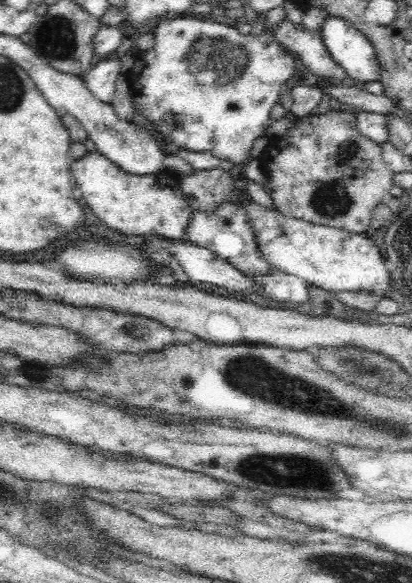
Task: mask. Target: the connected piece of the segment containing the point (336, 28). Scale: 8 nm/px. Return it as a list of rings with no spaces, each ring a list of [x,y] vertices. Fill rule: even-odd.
[[[328,17],[322,25],[322,39],[332,59],[356,79],[360,85],[378,81],[382,69],[376,59],[374,45],[350,21],[342,17]]]

